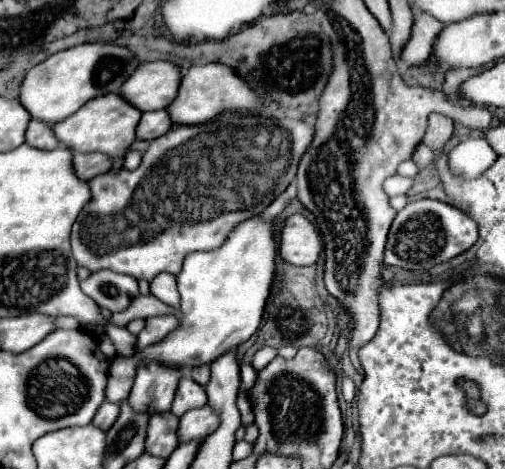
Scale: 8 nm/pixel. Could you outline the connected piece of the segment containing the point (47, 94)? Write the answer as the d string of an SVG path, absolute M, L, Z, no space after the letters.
M82 43L66 51L50 55L46 61L32 67L20 83L20 103L32 115L32 119L54 125L76 113L86 101L118 93L120 85L138 67L136 57L120 45L110 43Z

